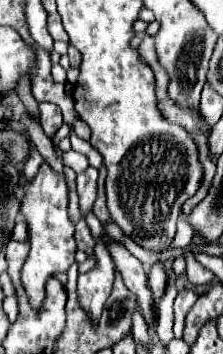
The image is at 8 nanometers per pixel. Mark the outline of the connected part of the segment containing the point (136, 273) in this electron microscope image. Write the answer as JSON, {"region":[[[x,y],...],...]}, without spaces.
{"region":[[[112,240],[110,244],[106,244],[106,248],[108,248],[112,262],[114,262],[114,268],[120,272],[124,284],[130,290],[134,290],[134,294],[138,294],[138,306],[144,312],[148,326],[154,328],[156,316],[154,316],[152,306],[150,306],[150,290],[146,290],[146,272],[144,272],[142,262],[136,256],[132,256],[122,242]]]}

